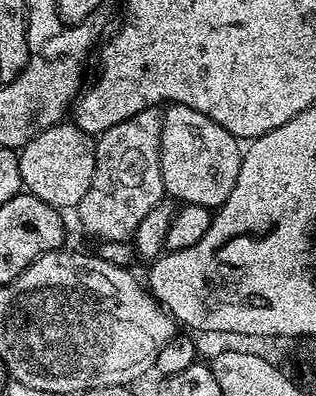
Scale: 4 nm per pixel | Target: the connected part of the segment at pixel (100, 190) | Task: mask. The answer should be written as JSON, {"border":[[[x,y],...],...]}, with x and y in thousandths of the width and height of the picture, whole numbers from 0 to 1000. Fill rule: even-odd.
{"border":[[[478,270],[418,290],[418,301],[392,301],[392,311],[367,311],[367,321],[342,321],[297,361],[304,422],[291,432],[291,462],[278,472],[278,492],[253,503],[241,523],[247,558],[259,578],[285,598],[310,598],[313,611],[392,609],[421,601],[430,573],[443,573],[443,553],[494,523],[519,495],[513,444],[506,442],[506,341],[513,338],[513,285]]]}

